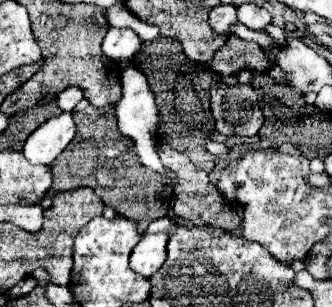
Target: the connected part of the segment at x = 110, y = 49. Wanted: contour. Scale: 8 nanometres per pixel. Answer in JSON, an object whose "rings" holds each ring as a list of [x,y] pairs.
{"rings":[[[111,28],[103,40],[103,52],[117,60],[117,62],[129,62],[133,56],[141,50],[143,40],[133,30],[121,30]]]}

